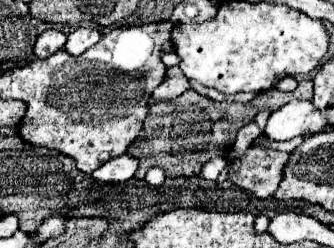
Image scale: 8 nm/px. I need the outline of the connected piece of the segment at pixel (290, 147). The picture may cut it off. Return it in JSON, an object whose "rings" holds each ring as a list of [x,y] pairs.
{"rings":[[[260,135],[258,139],[260,139],[260,141],[264,139],[264,141],[266,141],[266,143],[264,143],[266,147],[272,147],[272,149],[280,149],[280,151],[288,151],[288,153],[292,153],[296,147],[300,147],[300,145],[304,143],[304,139],[306,139],[306,137],[294,137],[294,139],[290,139],[290,141],[282,141],[282,143],[270,141],[270,139],[266,139],[264,135]]]}

